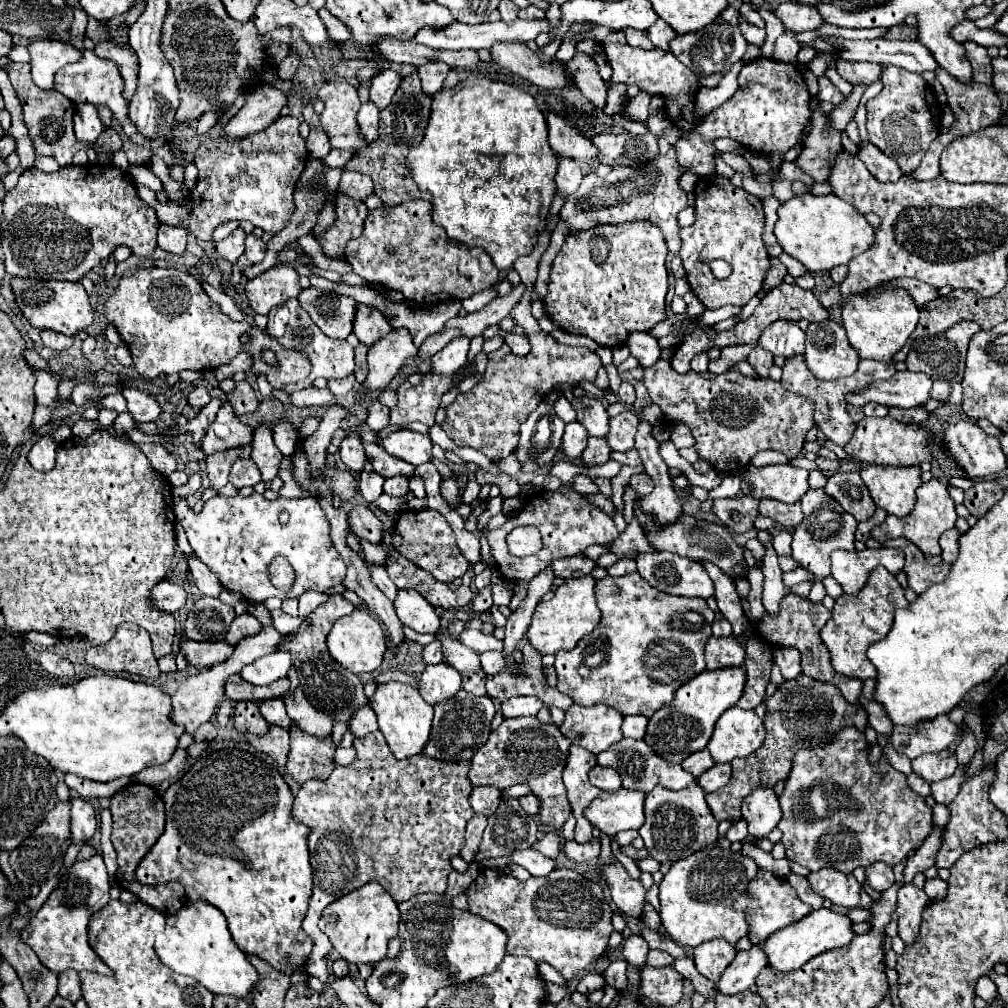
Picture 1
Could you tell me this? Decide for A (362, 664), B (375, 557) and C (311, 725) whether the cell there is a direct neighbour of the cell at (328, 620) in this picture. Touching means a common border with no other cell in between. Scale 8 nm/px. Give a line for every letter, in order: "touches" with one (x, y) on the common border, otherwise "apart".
A: touches (329, 650)
B: apart
C: touches (315, 707)

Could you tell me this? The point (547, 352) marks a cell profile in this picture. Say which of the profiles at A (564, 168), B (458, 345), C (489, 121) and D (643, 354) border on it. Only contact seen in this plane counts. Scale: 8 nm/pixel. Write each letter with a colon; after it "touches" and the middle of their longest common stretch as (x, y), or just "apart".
A: touches (562, 193)
B: apart
C: touches (539, 233)
D: apart

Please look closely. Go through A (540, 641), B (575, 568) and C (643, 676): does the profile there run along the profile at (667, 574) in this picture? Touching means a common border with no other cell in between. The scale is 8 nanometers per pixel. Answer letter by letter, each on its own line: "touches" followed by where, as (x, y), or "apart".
A: apart
B: apart
C: touches (665, 592)

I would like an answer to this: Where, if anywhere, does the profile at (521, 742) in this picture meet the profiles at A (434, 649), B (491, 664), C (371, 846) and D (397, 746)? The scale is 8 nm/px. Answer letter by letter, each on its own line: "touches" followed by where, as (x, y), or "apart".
A: apart
B: apart
C: touches (466, 775)
D: apart

